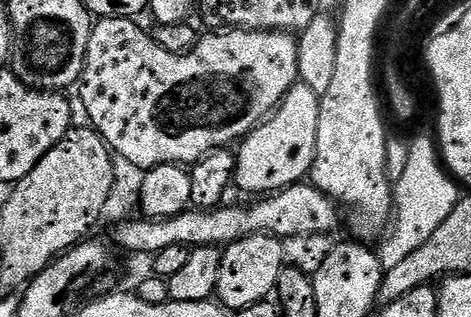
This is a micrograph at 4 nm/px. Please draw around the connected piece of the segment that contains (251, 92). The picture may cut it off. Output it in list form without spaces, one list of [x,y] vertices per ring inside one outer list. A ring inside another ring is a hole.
[[[105,16],[93,23],[90,46],[86,50],[86,66],[80,75],[78,89],[80,88],[80,104],[84,107],[85,114],[88,115],[87,123],[100,133],[100,137],[108,143],[108,147],[121,161],[124,159],[126,163],[140,168],[139,170],[147,170],[163,164],[191,166],[202,157],[209,156],[217,148],[226,148],[243,141],[248,133],[254,131],[259,124],[263,124],[276,111],[276,107],[284,100],[284,95],[300,79],[299,43],[295,35],[286,32],[257,32],[250,28],[212,30],[207,33],[209,36],[201,35],[200,41],[187,54],[175,56],[157,42],[155,35],[148,33],[147,36],[136,23],[135,19],[127,16]]]

